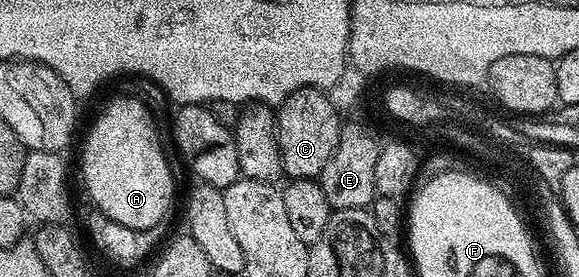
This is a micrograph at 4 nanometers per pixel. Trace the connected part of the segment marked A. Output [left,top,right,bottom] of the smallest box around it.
[83,98,175,228]

